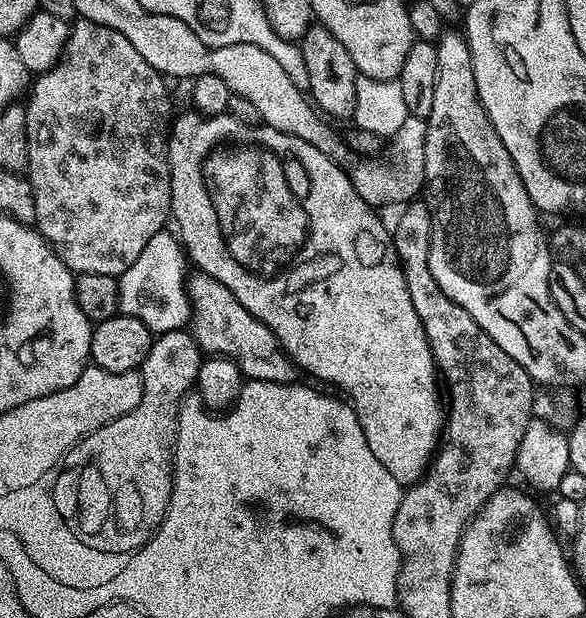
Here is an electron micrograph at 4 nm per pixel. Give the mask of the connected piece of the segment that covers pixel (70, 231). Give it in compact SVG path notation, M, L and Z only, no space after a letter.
M81 18L75 19L70 24L70 37L57 64L41 73L35 80L38 81L35 84L33 81L28 92L30 101L25 101L24 104L26 133L28 134L28 179L36 202L34 224L64 262L64 266L68 266L71 272L108 274L117 278L121 276L125 268L132 266L132 262L136 262L136 258L140 258L140 250L148 246L148 238L152 238L152 234L163 231L172 216L170 210L170 141L168 139L168 133L172 127L172 115L170 116L170 92L166 89L167 81L140 56L139 51L132 46L131 42L128 42L123 34Z

